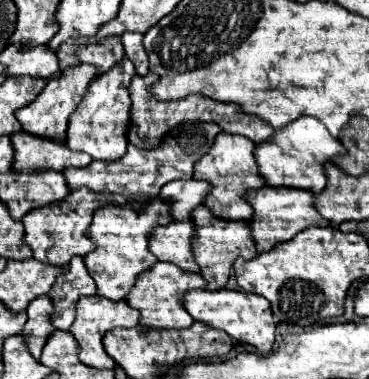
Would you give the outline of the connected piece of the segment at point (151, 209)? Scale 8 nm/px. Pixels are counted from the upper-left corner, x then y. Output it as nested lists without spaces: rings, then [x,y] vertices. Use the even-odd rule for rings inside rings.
[[[150,198],[140,204],[142,204],[140,210],[134,210],[130,204],[124,204],[124,206],[108,204],[96,210],[92,226],[88,228],[88,236],[96,242],[96,250],[92,250],[84,258],[84,262],[98,286],[98,294],[104,298],[124,300],[132,290],[138,274],[152,268],[154,262],[158,260],[148,248],[148,238],[154,228],[168,226],[172,222],[170,202],[160,198]]]

